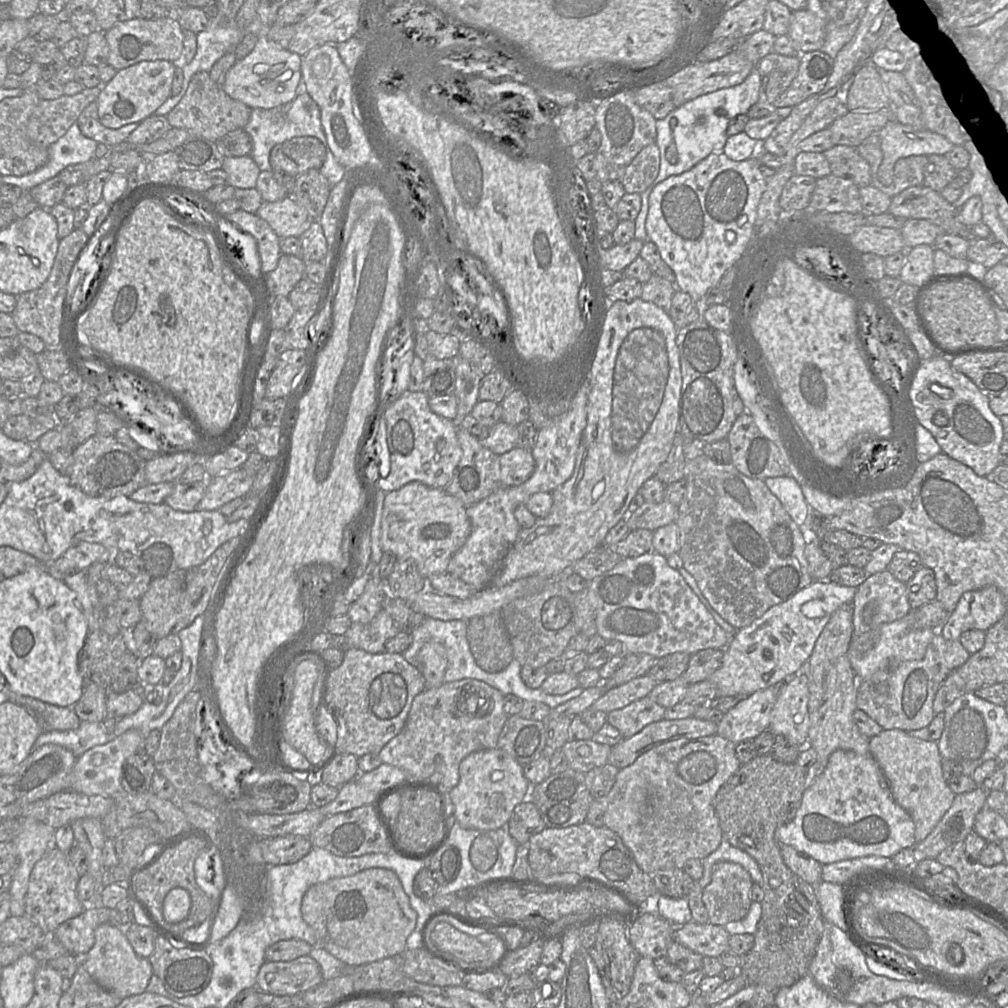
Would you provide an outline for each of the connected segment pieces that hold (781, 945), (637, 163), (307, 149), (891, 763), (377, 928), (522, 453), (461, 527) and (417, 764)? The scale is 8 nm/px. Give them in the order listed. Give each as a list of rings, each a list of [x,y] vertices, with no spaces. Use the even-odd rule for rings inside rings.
[[[771,754],[756,755],[750,762],[741,764],[738,771],[719,789],[713,801],[723,837],[732,846],[753,857],[763,876],[764,898],[761,902],[761,918],[754,935],[754,946],[743,957],[743,965],[738,969],[738,974],[746,979],[746,986],[764,986],[772,992],[777,992],[783,987],[795,984],[808,973],[823,933],[824,919],[814,886],[787,867],[780,853],[780,844],[775,839],[776,829],[794,818],[808,783],[807,774],[795,762],[782,763],[775,760]]]
[[[656,143],[645,146],[626,167],[622,185],[626,193],[644,192],[659,173],[660,153]]]
[[[298,136],[276,144],[270,151],[272,170],[298,176],[309,169],[320,169],[325,161],[324,145],[311,136]]]
[[[891,729],[869,739],[869,751],[882,769],[894,800],[912,817],[916,843],[922,842],[951,807],[956,796],[943,777],[938,743],[917,739],[900,729]]]
[[[370,868],[352,876],[334,878],[311,886],[303,896],[301,914],[314,930],[317,945],[347,966],[361,966],[402,954],[415,940],[417,913],[411,907],[398,876],[389,869]]]
[[[515,447],[499,455],[500,485],[518,486],[526,482],[535,470],[532,450]]]
[[[419,481],[385,492],[381,517],[383,552],[392,552],[397,560],[412,559],[424,578],[445,572],[452,555],[464,545],[470,534],[466,508],[443,488],[429,487]]]
[[[470,678],[444,682],[414,697],[404,727],[378,754],[383,763],[401,769],[405,777],[430,782],[431,775],[442,774],[439,786],[449,792],[459,782],[459,765],[465,757],[497,747],[507,717],[504,695],[498,689]],[[472,695],[479,698],[476,714],[468,713],[468,699]]]

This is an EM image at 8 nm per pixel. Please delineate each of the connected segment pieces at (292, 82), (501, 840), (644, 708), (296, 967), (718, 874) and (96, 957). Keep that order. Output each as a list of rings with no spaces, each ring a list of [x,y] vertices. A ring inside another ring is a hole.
[[[262,32],[253,50],[228,70],[223,89],[231,98],[243,102],[251,109],[271,109],[291,102],[296,97],[300,79],[301,56],[288,48],[276,46]]]
[[[456,821],[451,826],[448,843],[457,847],[460,851],[460,871],[458,876],[450,883],[438,885],[437,895],[446,896],[455,894],[460,890],[463,890],[463,893],[476,892],[489,883],[516,878],[512,875],[512,872],[518,844],[509,834],[507,827],[496,830],[466,829]]]
[[[645,696],[621,709],[609,712],[606,723],[618,729],[623,739],[627,739],[648,724],[664,719],[665,710],[666,708],[649,696]]]
[[[305,955],[292,961],[265,961],[257,974],[256,987],[264,993],[285,996],[303,994],[322,982],[320,966]]]
[[[718,862],[713,866],[711,882],[703,889],[702,900],[709,923],[725,926],[747,916],[751,907],[753,881],[740,864]]]
[[[104,923],[96,928],[94,935],[93,947],[83,957],[78,957],[93,980],[120,999],[145,992],[153,974],[152,965],[148,958],[142,958],[135,953],[124,934],[123,927],[118,924]]]

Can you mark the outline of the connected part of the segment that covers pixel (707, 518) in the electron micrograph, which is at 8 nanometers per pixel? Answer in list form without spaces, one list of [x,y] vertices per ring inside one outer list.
[[[704,454],[686,461],[684,465],[684,479],[686,482],[686,493],[678,506],[677,519],[675,521],[679,529],[678,554],[683,561],[683,568],[693,576],[698,588],[711,608],[730,625],[736,629],[750,625],[770,607],[789,600],[814,581],[809,573],[808,561],[805,556],[806,543],[801,529],[792,520],[779,499],[771,493],[763,480],[749,478],[738,471],[732,463],[719,464]]]

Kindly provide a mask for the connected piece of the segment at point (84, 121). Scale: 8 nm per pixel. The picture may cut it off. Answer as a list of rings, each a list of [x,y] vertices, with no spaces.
[[[97,101],[90,103],[77,119],[79,129],[85,137],[107,146],[115,146],[127,140],[140,123],[127,124],[117,129],[105,127],[99,121]]]

